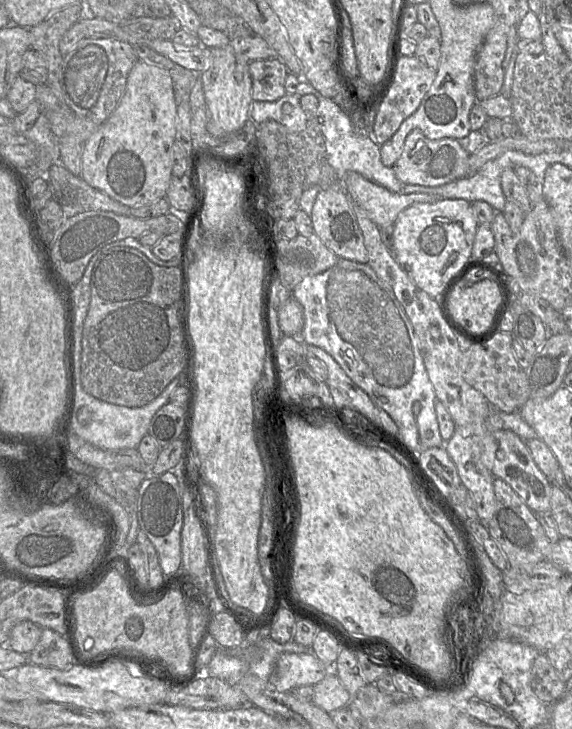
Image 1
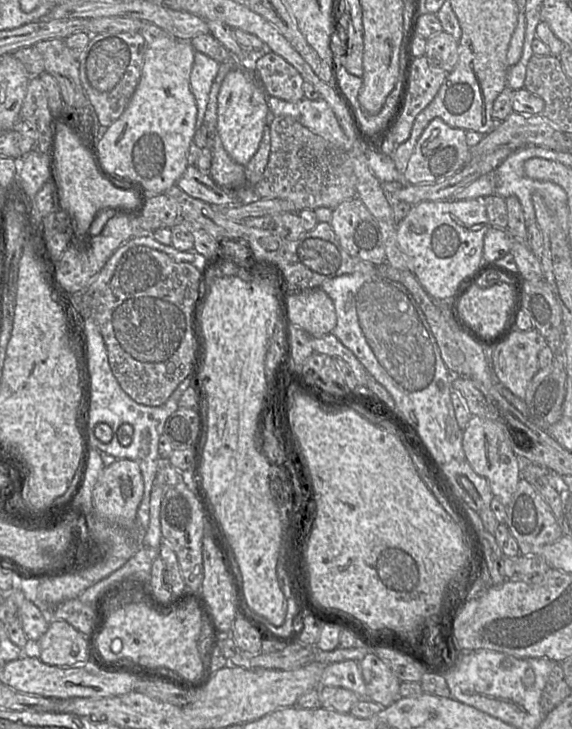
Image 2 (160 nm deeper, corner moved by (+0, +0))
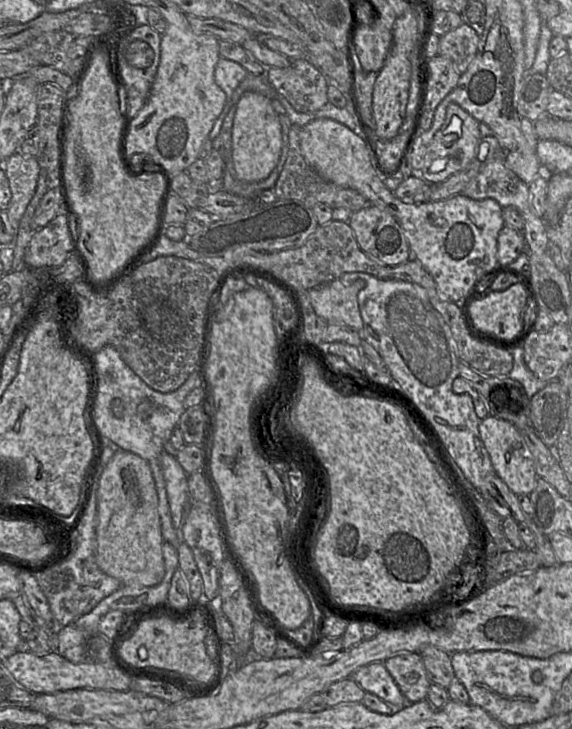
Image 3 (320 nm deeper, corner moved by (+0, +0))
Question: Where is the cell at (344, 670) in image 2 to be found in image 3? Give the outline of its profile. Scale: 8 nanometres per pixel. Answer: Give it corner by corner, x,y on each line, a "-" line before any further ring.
374,662
362,666
353,672
350,677
366,692
378,696
389,704
399,706
410,704
383,662

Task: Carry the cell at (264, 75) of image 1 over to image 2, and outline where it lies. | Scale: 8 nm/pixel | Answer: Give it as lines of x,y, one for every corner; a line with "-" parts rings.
265,51
256,56
255,70
269,96
297,102
304,98
301,74
281,56

